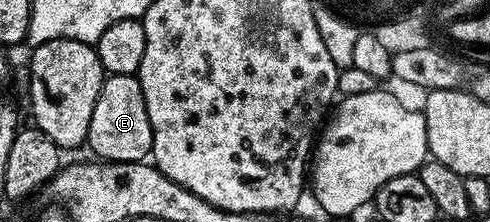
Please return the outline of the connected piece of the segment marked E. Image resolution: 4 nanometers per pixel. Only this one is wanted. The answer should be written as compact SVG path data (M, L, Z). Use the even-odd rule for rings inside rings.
M132 73L127 75L109 75L101 84L99 99L95 99L95 111L91 111L91 127L87 149L94 158L105 163L141 163L153 152L153 128L151 119L147 119L147 103L143 99L143 87Z

